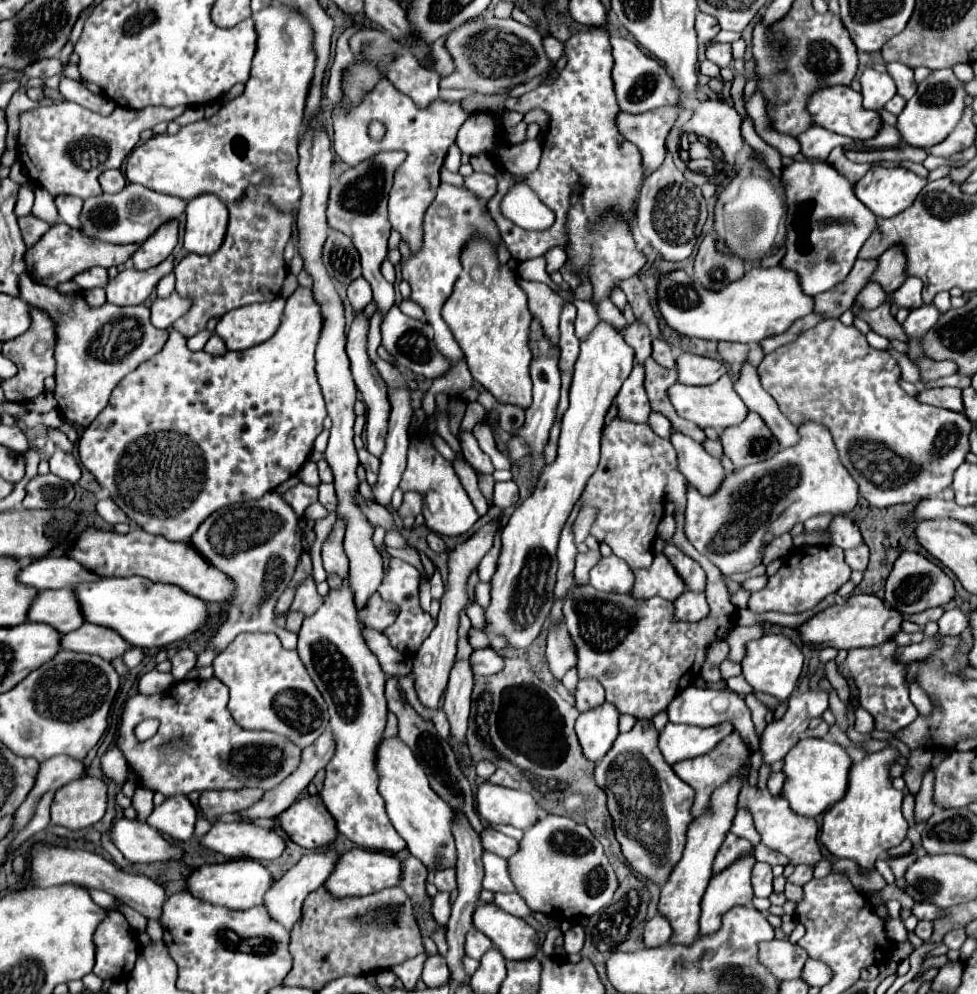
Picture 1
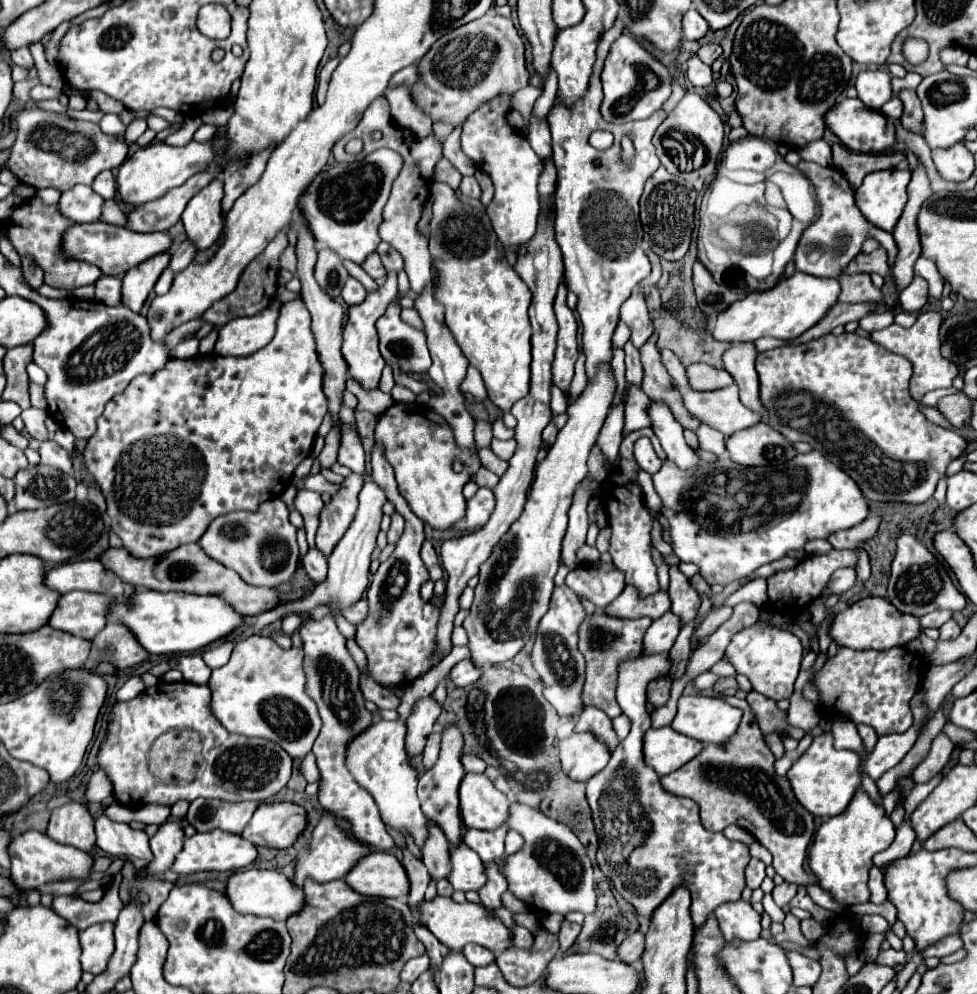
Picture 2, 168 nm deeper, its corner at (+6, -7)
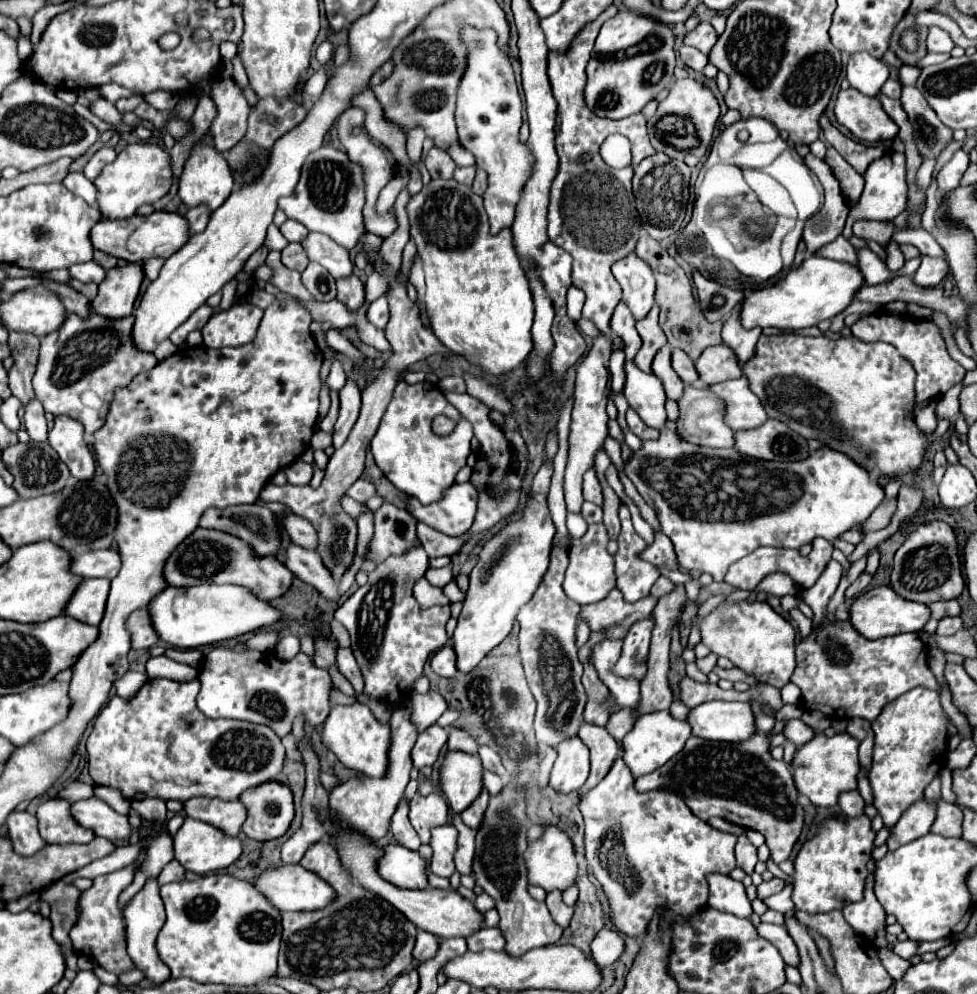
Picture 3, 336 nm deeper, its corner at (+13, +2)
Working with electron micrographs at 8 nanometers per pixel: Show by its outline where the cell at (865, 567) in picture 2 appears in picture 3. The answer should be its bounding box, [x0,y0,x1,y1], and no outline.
[846,572,870,602]

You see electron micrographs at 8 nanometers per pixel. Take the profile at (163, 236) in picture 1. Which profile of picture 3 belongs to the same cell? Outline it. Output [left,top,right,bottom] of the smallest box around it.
[92,262,144,318]

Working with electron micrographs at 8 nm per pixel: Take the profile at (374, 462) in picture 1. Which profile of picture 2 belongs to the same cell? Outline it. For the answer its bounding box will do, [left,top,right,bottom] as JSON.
[337,423,365,473]

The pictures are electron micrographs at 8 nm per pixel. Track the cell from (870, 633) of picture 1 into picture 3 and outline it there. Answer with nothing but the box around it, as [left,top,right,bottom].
[850,586,930,638]

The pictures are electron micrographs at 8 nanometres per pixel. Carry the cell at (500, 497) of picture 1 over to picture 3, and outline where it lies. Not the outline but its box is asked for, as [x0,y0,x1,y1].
[410,482,478,536]

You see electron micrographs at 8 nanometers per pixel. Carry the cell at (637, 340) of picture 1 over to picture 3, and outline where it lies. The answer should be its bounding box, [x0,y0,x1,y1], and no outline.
[612,254,656,320]

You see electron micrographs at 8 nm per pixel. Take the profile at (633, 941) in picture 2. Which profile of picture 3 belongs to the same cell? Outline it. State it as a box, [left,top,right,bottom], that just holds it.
[590,928,626,968]

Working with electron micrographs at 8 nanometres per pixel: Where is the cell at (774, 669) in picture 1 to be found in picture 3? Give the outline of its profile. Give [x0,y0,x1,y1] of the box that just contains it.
[700,602,796,690]

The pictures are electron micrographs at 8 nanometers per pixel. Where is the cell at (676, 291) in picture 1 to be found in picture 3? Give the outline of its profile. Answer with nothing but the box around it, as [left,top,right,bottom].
[738,256,864,330]

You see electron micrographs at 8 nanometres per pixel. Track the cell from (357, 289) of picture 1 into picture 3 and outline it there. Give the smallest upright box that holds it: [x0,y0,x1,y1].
[302,232,354,278]

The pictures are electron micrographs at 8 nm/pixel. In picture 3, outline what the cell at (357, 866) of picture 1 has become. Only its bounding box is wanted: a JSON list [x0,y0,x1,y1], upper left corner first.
[378,844,428,888]

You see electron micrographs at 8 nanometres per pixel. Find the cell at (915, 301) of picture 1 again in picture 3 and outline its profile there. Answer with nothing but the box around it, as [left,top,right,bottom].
[914,256,948,286]

